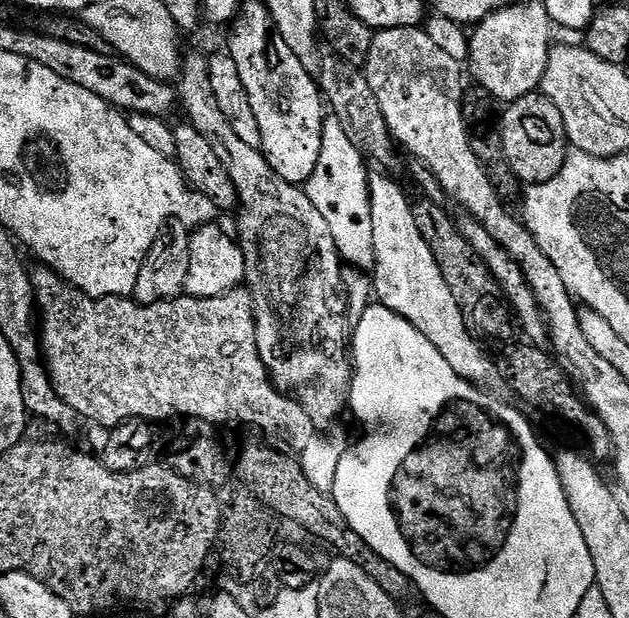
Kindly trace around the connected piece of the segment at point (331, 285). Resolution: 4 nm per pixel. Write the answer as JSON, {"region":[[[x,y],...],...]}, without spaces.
{"region":[[[191,53],[182,58],[177,78],[177,101],[187,111],[186,120],[213,146],[217,159],[229,171],[233,179],[239,213],[237,240],[245,255],[245,288],[251,294],[255,308],[255,334],[257,351],[268,376],[280,392],[287,392],[309,415],[312,426],[321,429],[329,426],[342,411],[344,412],[351,389],[353,361],[349,348],[353,343],[353,329],[347,323],[348,293],[343,282],[344,266],[325,223],[321,211],[313,207],[309,195],[298,185],[281,179],[269,167],[263,150],[249,147],[233,132],[229,119],[225,119],[213,95],[213,83],[209,83],[209,67],[204,54]]]}

